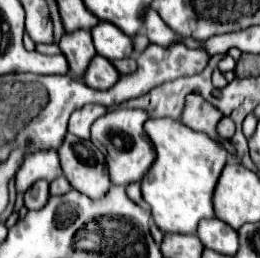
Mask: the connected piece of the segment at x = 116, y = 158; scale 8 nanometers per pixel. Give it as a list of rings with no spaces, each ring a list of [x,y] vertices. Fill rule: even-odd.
[[[114,109],[108,111],[104,117],[94,121],[92,127],[92,143],[106,153],[110,179],[114,185],[126,187],[130,183],[140,183],[142,177],[148,173],[150,165],[156,161],[156,149],[150,141],[150,137],[144,133],[144,123],[150,119],[150,115],[142,109]]]

